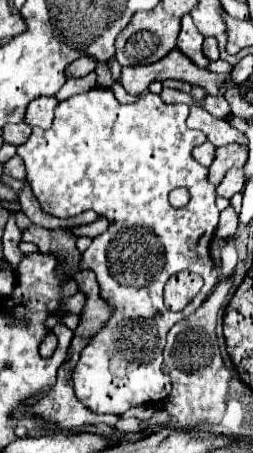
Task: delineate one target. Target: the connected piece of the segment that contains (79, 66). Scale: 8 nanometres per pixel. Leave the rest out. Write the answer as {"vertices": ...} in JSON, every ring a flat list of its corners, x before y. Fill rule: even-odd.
{"vertices":[[84,56,84,58,78,58,76,62,72,62,70,70,72,70,74,78,76,78,76,76,78,76,78,78,82,78,82,76,86,76,86,74,94,72,96,64,98,64,98,62,96,62,94,58,90,58,90,56]]}

